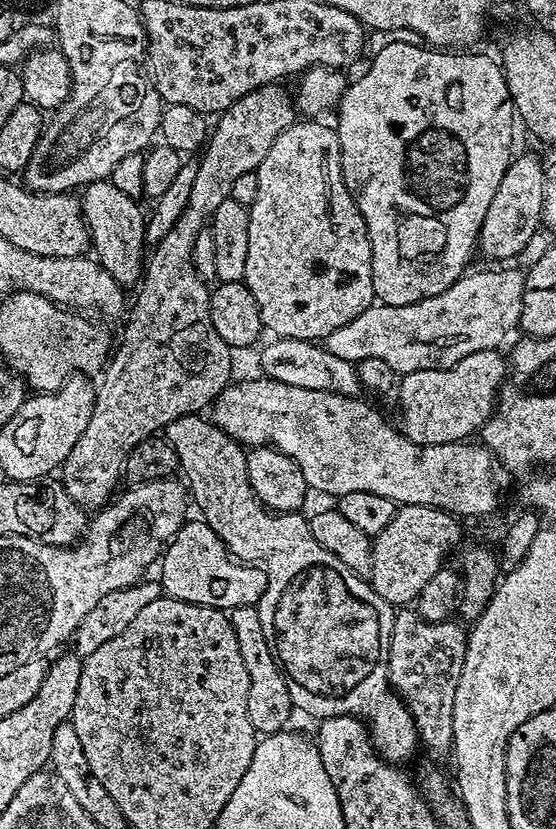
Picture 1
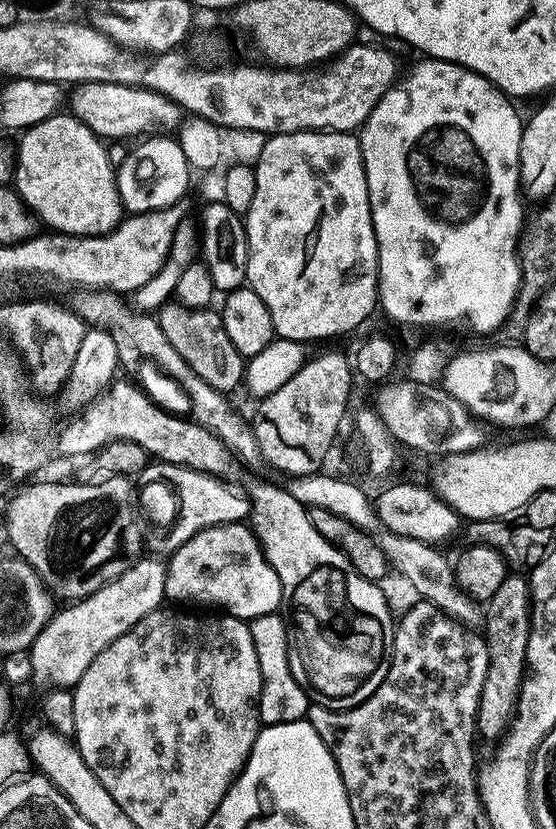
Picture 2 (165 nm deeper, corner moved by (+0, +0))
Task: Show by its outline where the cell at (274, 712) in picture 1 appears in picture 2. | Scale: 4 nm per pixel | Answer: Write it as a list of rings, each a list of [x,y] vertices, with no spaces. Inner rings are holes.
[[[276,614],[258,616],[250,624],[254,646],[258,650],[258,666],[262,666],[264,679],[260,691],[260,723],[264,726],[303,720],[309,715],[310,696],[305,685],[301,681],[300,685],[296,681],[295,674],[292,673],[292,664],[288,661],[288,632],[278,617],[279,615]]]

